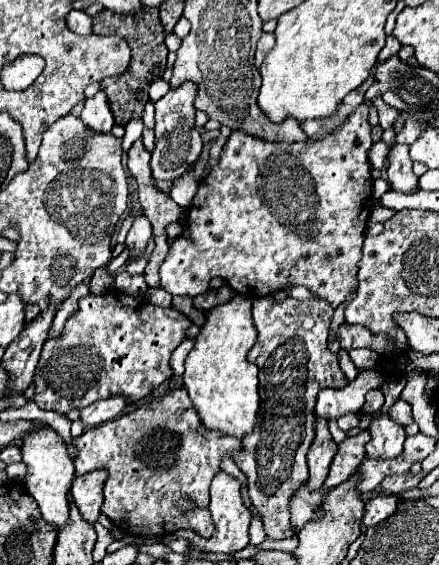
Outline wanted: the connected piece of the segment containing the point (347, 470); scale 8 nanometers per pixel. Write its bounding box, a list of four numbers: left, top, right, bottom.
[325,430,369,492]

